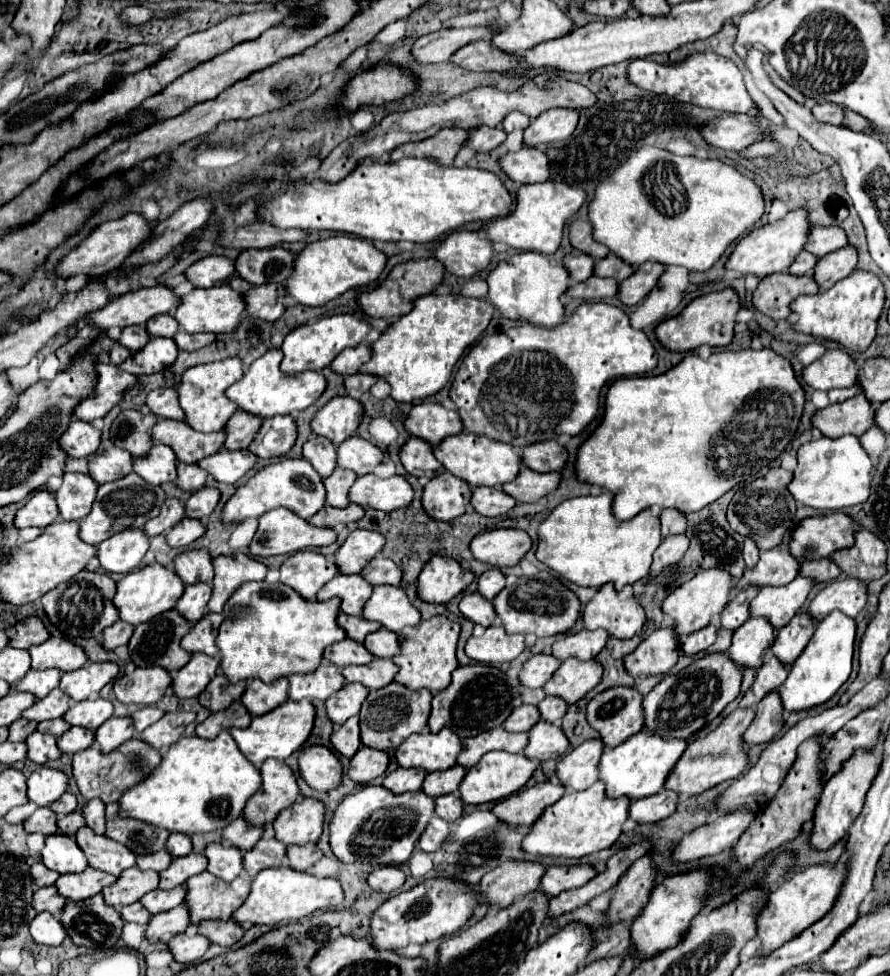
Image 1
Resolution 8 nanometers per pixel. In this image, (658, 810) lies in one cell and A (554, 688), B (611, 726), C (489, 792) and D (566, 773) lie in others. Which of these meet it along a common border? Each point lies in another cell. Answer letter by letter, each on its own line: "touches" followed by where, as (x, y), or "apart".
A: apart
B: apart
C: apart
D: apart

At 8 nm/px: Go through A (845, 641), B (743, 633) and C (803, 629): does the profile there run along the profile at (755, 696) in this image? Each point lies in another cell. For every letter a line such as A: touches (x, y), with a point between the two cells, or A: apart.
A: touches (785, 680)
B: touches (763, 660)
C: touches (779, 660)

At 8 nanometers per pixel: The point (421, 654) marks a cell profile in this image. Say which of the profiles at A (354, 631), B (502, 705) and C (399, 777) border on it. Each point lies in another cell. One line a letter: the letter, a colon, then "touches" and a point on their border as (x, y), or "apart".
A: apart
B: touches (449, 682)
C: apart

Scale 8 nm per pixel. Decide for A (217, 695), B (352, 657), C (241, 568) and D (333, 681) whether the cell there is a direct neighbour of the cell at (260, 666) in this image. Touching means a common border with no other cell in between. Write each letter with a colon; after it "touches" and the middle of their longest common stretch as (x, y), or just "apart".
A: touches (232, 681)
B: touches (331, 644)
C: touches (238, 587)
D: touches (306, 672)

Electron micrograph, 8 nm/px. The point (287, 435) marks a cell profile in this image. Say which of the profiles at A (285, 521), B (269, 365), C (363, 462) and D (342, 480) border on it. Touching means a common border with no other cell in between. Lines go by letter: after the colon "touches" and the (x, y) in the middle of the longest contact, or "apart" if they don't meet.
A: apart
B: touches (275, 416)
C: apart
D: apart

